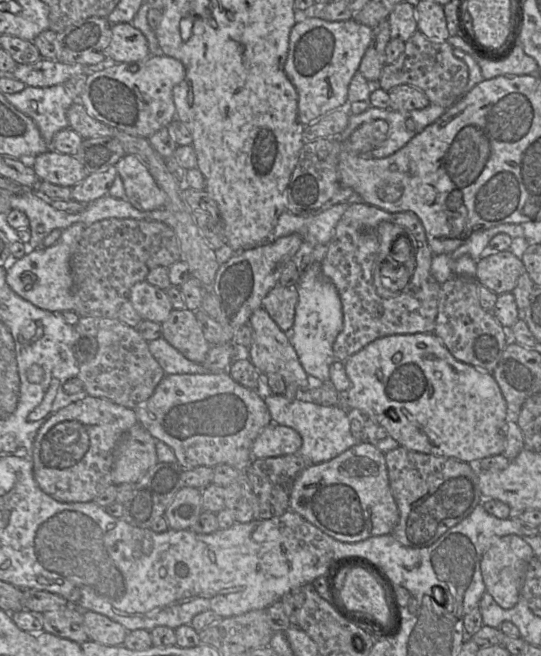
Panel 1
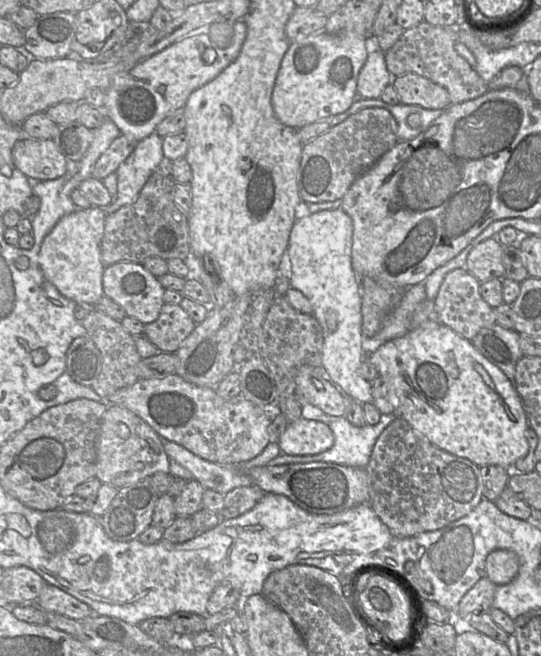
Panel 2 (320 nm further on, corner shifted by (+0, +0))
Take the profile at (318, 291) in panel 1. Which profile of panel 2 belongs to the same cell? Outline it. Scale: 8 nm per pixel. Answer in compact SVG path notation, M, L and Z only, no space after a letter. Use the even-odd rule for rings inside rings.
M326 209L314 212L308 216L296 219L291 228L287 252L291 261L290 287L300 291L310 302L312 315L319 322L324 337L322 363L331 378L338 384L338 389L352 401L361 404L372 403L372 383L366 380L360 370L364 360L363 334L361 331L361 296L360 279L351 266L353 225L351 218L341 209ZM327 310L336 312L338 327L330 330L325 320Z

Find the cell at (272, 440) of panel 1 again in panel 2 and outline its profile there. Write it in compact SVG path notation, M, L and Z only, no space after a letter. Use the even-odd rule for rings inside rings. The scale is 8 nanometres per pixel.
M300 418L289 423L277 443L282 453L288 455L315 455L330 449L334 441L328 424Z

